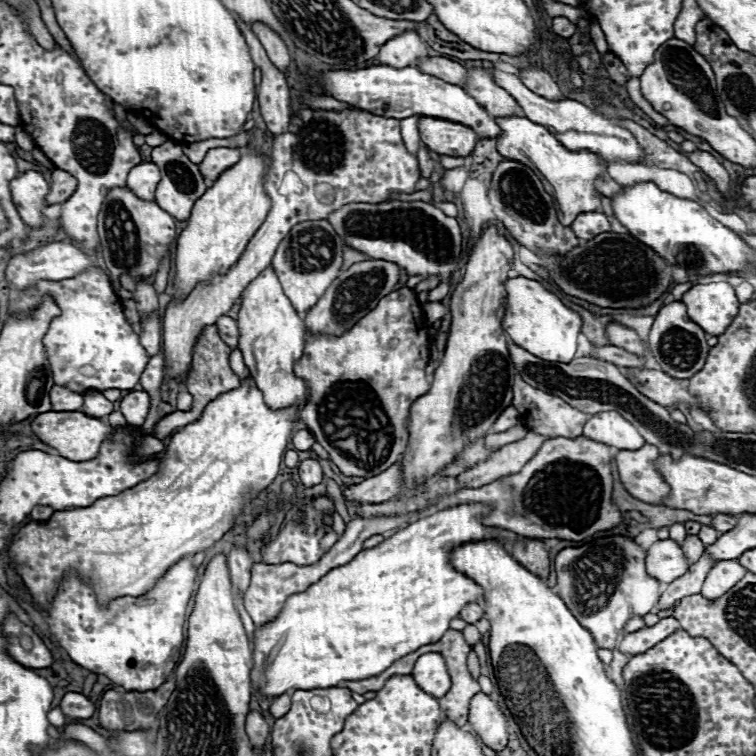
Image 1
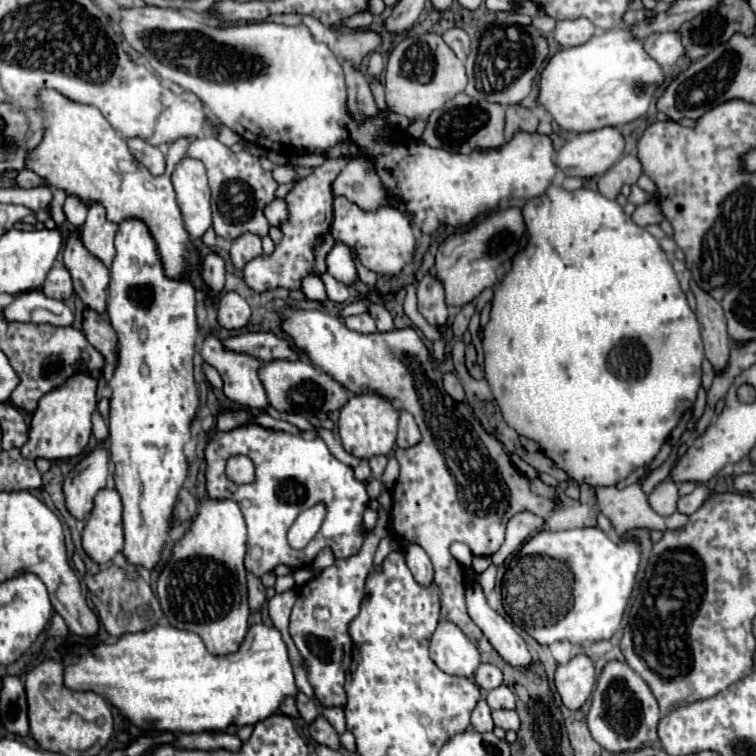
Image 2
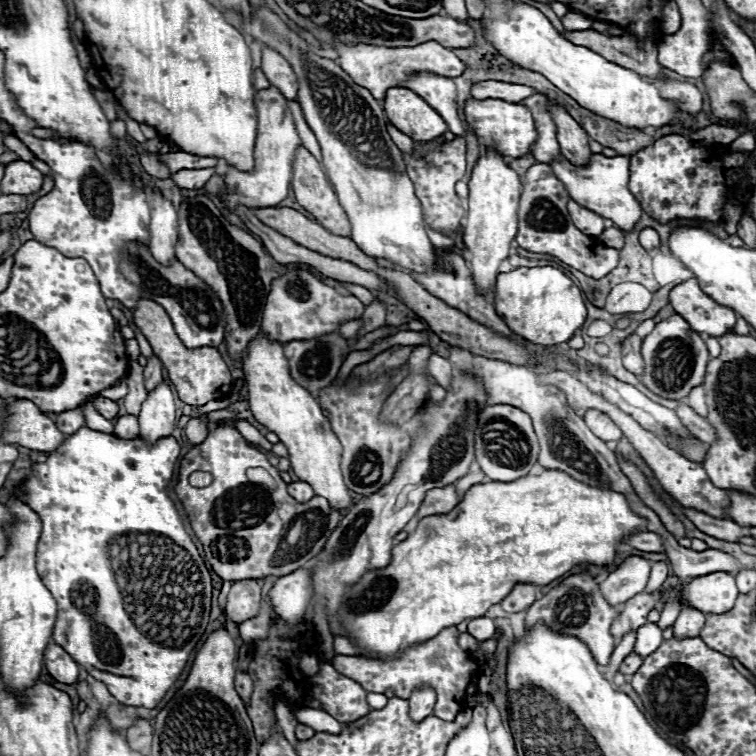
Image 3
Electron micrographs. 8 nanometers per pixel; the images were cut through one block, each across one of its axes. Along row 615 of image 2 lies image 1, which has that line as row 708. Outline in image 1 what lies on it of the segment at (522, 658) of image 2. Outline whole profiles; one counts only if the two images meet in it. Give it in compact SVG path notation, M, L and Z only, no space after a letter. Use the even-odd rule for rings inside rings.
M480 692L470 700L468 722L472 724L472 730L482 740L482 744L494 752L502 750L508 744L506 718L500 712L500 706L490 700L490 696Z

